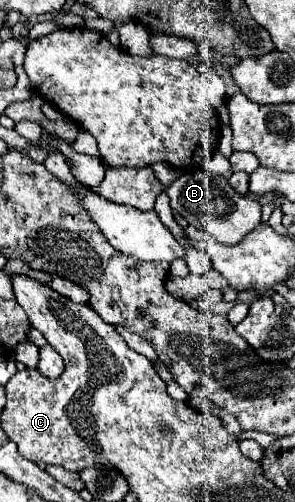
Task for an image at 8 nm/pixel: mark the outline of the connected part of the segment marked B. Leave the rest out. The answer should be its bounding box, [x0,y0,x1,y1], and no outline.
[167,171,261,245]

